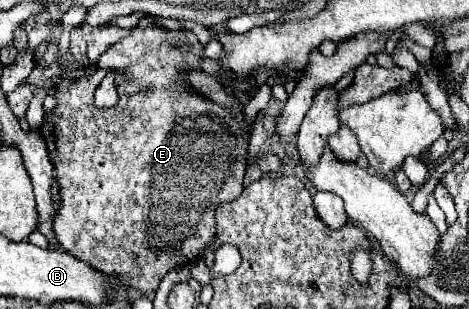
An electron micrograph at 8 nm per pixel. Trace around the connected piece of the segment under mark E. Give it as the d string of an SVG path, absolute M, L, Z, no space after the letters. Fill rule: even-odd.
M124 37L120 39L118 43L114 43L112 47L108 47L98 63L96 63L96 71L94 75L90 77L80 77L80 79L70 79L70 81L62 81L58 87L56 87L56 109L54 113L46 113L44 117L44 125L42 125L42 137L48 145L48 155L50 155L50 161L54 165L54 171L56 171L56 177L58 177L58 183L62 187L62 207L54 219L54 237L58 241L58 245L68 251L70 255L74 255L76 259L88 263L90 267L106 273L106 275L116 275L120 277L128 287L134 287L134 289L140 289L142 293L146 291L156 291L162 277L176 269L178 265L186 265L198 257L202 257L206 245L212 243L214 239L214 233L216 233L216 223L214 223L214 211L218 205L222 203L230 203L234 199L240 197L242 189L244 189L244 171L246 171L246 159L248 159L248 143L250 143L250 131L252 131L252 125L246 123L246 115L244 115L244 103L238 101L240 107L224 107L224 105L218 105L214 103L212 99L208 99L206 95L198 93L188 77L186 77L186 71L184 67L188 65L196 65L200 67L202 63L202 51L204 51L204 45L194 39L194 49L188 53L188 55L180 55L178 51L174 51L170 45L166 47L160 47L160 49L152 49L150 45L146 43L140 43L140 41L134 41L132 37ZM108 73L114 73L116 75L116 89L118 89L118 105L114 109L98 109L92 101L94 101L94 91L96 87L100 85L102 77L106 77Z

